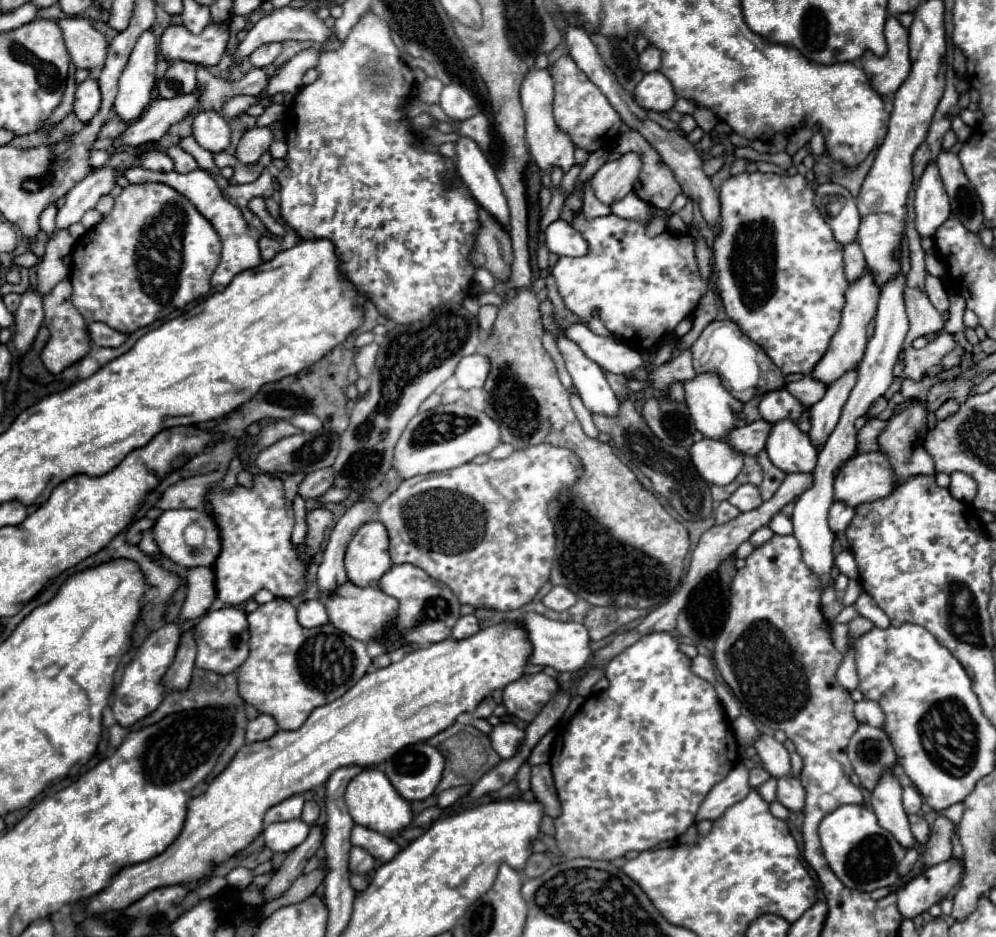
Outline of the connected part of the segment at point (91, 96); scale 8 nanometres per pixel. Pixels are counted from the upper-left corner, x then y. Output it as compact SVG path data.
M87 78L85 82L81 82L77 86L75 92L75 104L73 104L73 112L77 114L77 118L81 122L89 122L95 112L99 110L101 104L101 92L99 92L99 84L95 78Z

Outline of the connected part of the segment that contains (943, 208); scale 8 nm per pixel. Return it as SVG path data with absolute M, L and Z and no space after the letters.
M935 162L927 164L915 190L915 214L917 230L921 236L927 238L933 238L939 224L943 224L943 220L947 220L947 216L951 214L949 196L943 188L939 168Z

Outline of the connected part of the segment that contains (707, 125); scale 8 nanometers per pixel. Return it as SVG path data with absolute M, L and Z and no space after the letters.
M697 108L697 112L693 114L695 122L705 130L705 132L711 132L717 124L717 118L713 116L713 112L709 108Z

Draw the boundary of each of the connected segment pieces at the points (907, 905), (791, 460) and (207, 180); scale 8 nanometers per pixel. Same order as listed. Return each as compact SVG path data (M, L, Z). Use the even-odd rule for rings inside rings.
M949 858L909 880L903 890L897 890L897 906L903 918L915 918L927 912L933 904L939 904L943 898L947 898L961 874L963 862Z
M789 418L771 424L765 450L769 460L787 474L815 470L817 448L809 442L809 436L801 432L799 426Z
M127 168L123 174L131 184L161 182L161 184L167 184L167 186L175 188L179 194L183 194L215 226L215 230L217 230L217 234L221 238L221 244L223 244L223 252L221 252L221 264L213 272L211 286L227 286L233 280L233 276L237 276L239 272L243 272L247 268L257 268L261 264L261 254L259 254L257 240L249 236L249 226L247 226L241 210L237 206L233 206L221 194L217 182L211 178L209 172L205 172L201 168L197 168L193 172L187 172L187 174L179 174L175 170L173 172L151 172L151 170L145 170L145 168Z

